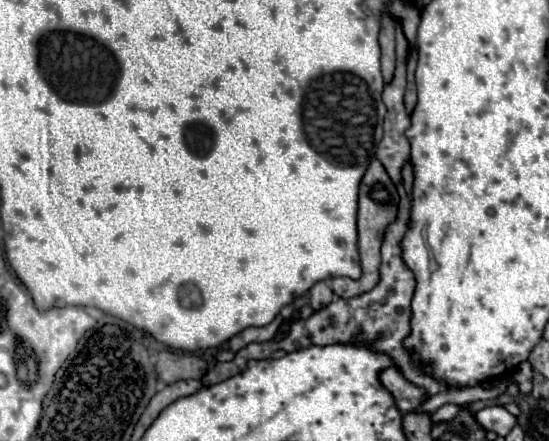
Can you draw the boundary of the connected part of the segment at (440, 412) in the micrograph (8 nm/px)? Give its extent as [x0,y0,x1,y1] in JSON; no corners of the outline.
[430,404,462,422]

